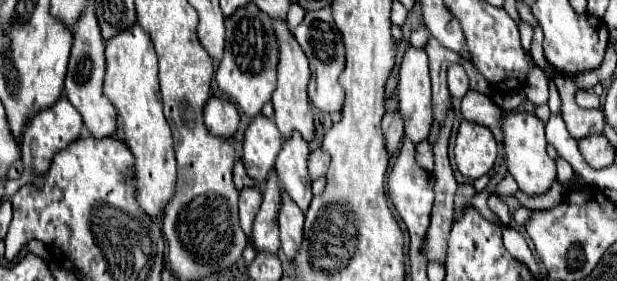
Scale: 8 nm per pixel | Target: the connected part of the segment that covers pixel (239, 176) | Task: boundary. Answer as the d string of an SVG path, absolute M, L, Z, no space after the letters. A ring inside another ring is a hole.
M236 161L236 165L234 165L234 185L236 185L238 191L244 189L244 187L250 187L250 185L256 185L256 183L246 175L246 169L244 169L242 161Z

